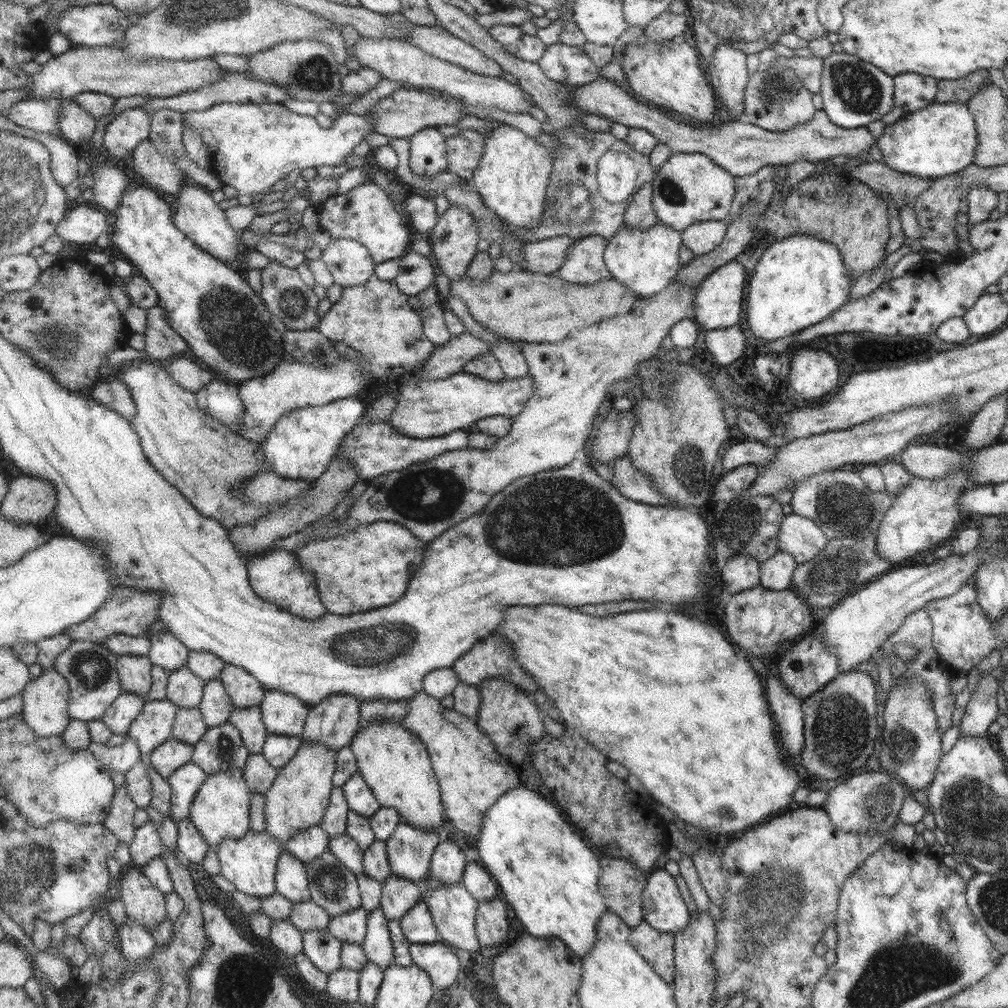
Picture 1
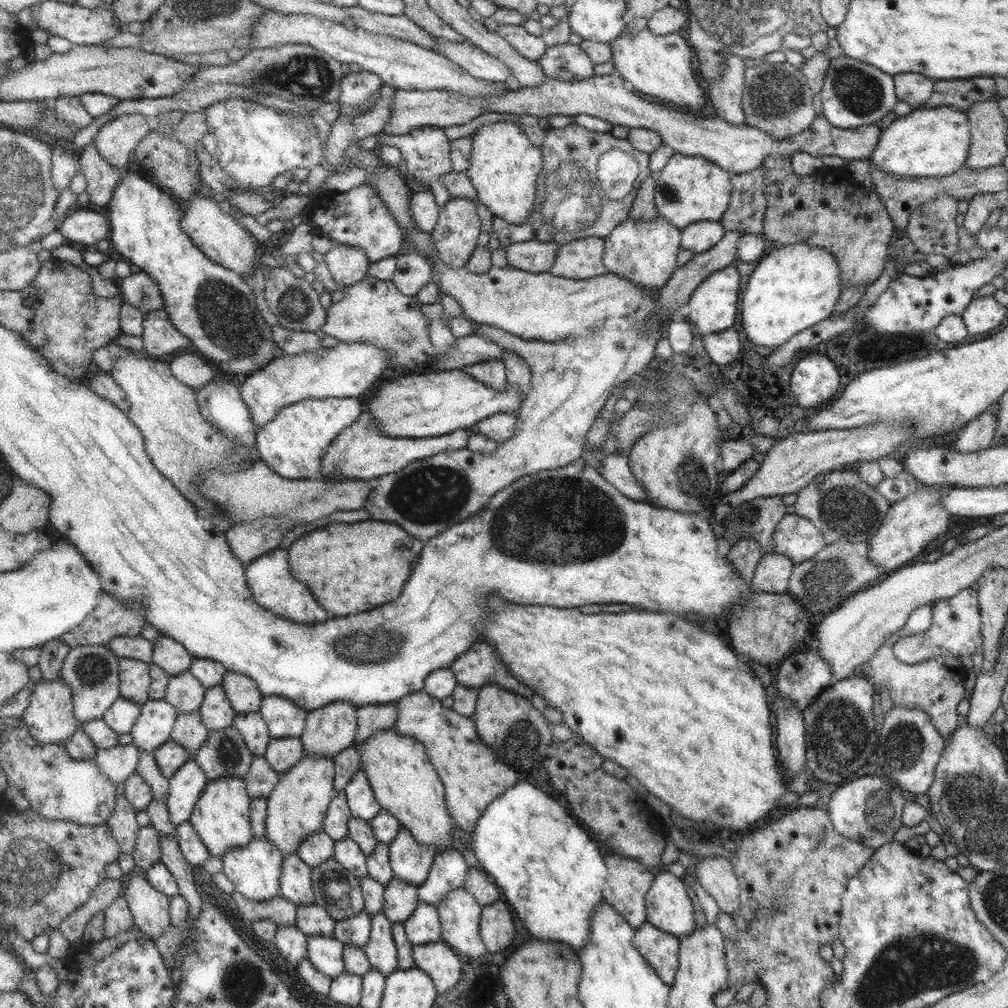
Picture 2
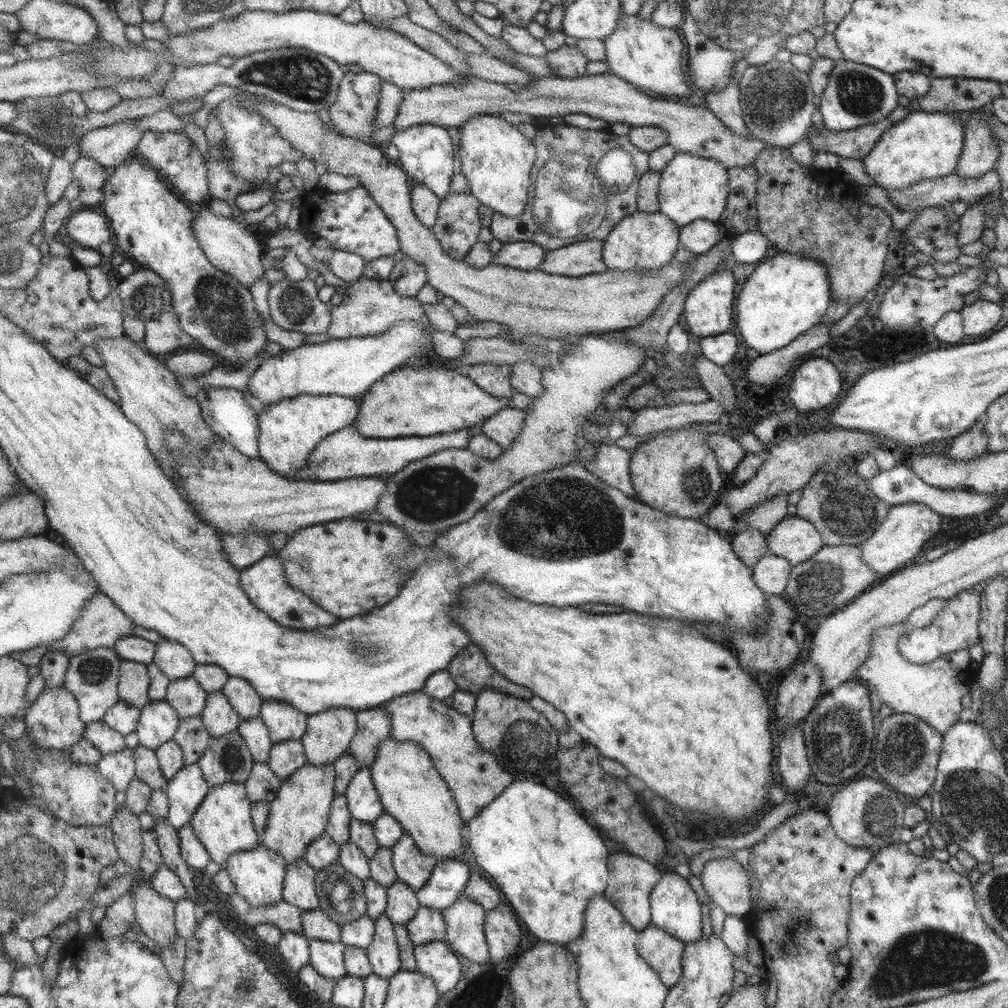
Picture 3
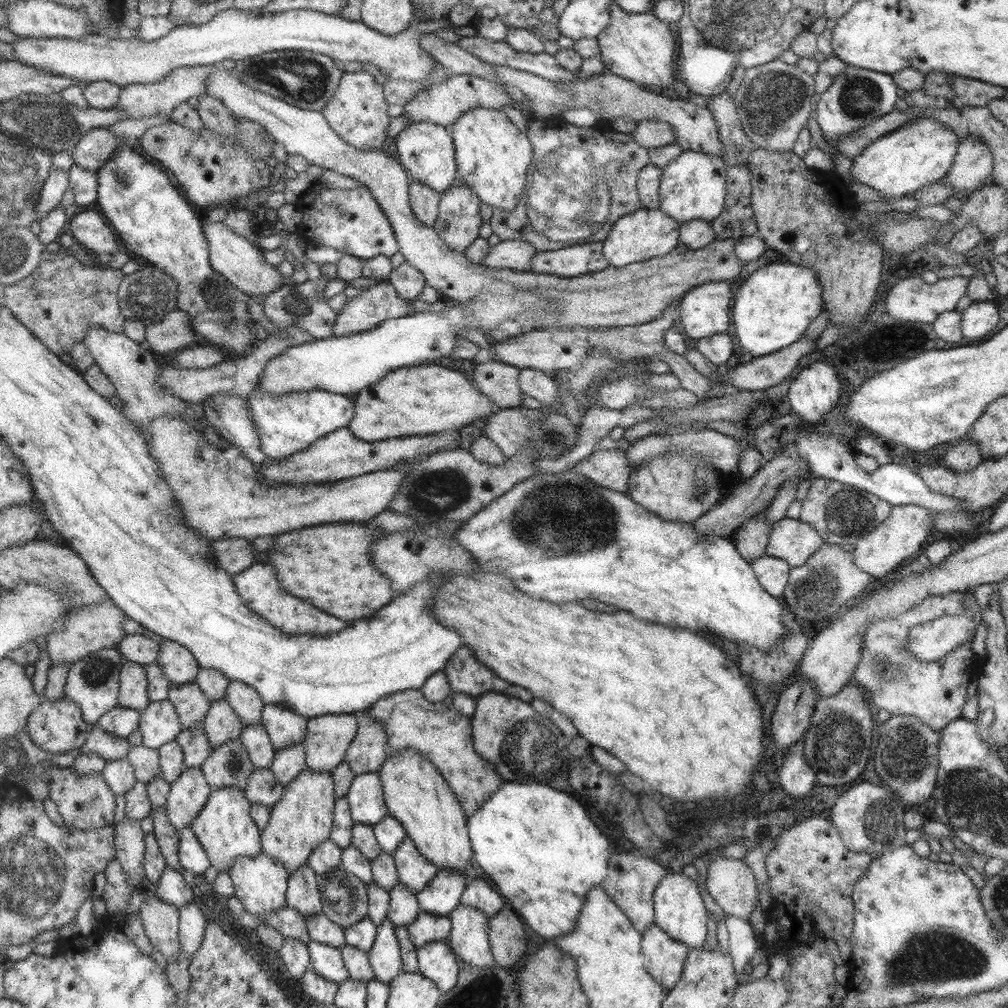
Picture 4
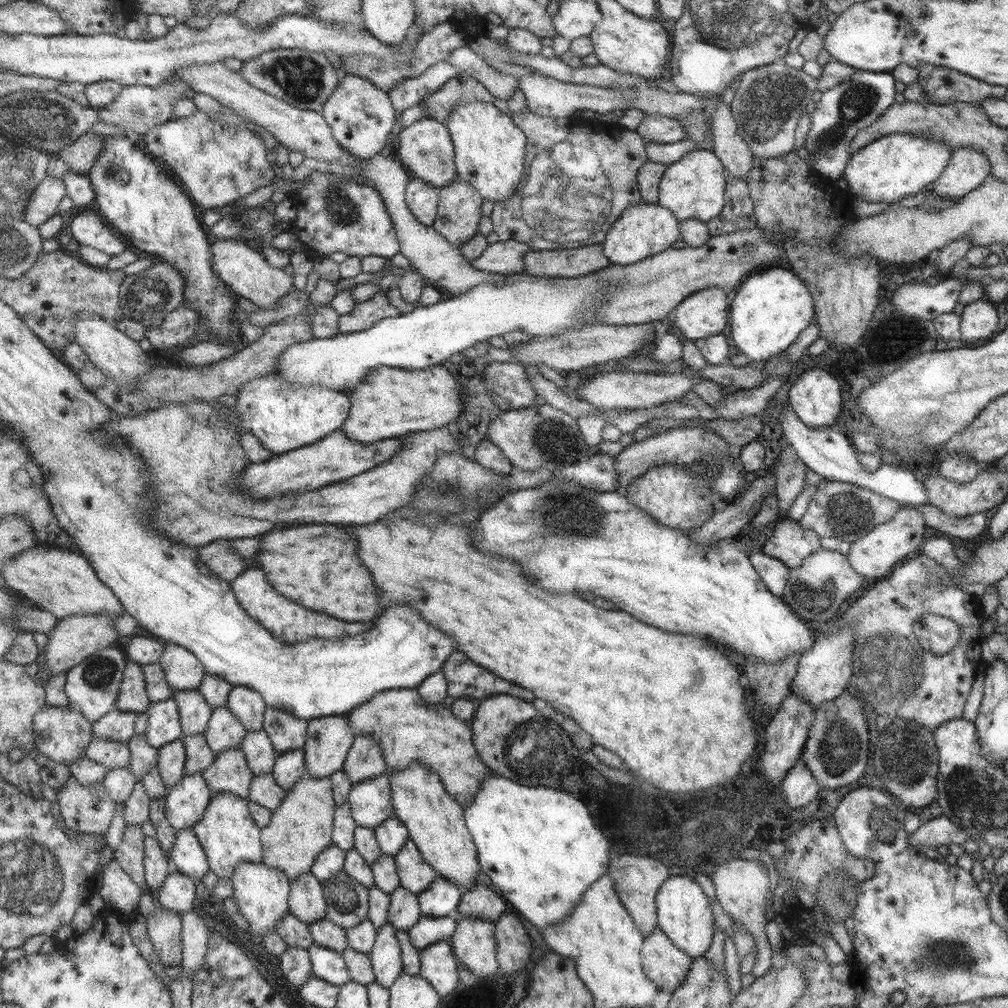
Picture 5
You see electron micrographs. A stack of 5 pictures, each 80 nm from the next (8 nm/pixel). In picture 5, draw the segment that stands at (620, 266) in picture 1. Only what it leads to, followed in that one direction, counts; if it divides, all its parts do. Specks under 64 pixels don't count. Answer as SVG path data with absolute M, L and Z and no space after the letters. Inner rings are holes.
M639 202L622 212L617 222L606 232L602 253L610 265L627 266L669 249L679 236L680 223L674 213L659 204Z

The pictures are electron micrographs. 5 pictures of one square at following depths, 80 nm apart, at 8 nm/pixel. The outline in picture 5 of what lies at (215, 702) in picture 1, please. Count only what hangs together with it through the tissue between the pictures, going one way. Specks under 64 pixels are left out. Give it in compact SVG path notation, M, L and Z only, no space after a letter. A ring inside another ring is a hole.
M228 707L214 709L209 719L209 729L204 734L209 747L217 755L233 747L241 747L248 730L236 714Z

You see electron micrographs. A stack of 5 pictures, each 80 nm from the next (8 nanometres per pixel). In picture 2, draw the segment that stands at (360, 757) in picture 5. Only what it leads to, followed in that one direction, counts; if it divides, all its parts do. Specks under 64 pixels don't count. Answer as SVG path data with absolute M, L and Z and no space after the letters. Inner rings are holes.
M369 703L358 708L358 736L355 748L363 742L367 742L375 732L384 729L394 729L399 720L400 712L398 704L395 703Z

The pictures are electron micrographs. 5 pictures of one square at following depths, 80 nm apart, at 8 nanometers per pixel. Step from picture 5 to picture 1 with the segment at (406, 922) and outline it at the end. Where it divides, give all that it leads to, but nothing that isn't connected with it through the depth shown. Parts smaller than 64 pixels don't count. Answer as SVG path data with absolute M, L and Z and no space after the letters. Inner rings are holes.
M392 875L384 882L381 908L389 920L406 915L421 900L423 887L415 881Z

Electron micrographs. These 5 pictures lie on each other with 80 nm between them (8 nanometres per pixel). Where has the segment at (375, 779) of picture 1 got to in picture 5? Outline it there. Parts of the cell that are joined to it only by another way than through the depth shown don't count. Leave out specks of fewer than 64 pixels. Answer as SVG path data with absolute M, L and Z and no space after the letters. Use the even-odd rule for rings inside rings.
M413 762L399 772L389 771L387 775L393 792L394 814L406 824L410 839L418 845L427 864L433 866L440 877L452 882L462 893L475 886L477 882L473 877L478 872L478 853L466 827L465 808L449 796L442 776L419 762Z

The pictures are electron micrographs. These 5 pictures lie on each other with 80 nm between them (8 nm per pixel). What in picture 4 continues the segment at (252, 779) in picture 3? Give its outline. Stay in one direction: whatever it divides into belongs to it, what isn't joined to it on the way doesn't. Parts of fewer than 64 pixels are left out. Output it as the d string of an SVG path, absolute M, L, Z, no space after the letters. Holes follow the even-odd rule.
M259 768L248 780L246 796L252 804L273 808L285 796L285 788L270 768Z

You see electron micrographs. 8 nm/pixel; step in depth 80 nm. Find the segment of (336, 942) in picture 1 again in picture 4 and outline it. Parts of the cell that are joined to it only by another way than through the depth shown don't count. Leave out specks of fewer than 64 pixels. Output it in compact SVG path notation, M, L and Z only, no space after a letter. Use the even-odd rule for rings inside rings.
M311 939L308 942L311 953L311 969L327 980L341 984L350 978L350 971L341 947L323 944Z

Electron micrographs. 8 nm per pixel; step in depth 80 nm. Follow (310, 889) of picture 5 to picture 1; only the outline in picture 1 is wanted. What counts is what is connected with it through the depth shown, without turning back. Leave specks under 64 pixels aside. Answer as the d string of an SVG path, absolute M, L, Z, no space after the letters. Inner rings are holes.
M284 850L279 858L276 892L292 903L312 900L307 865L287 850Z

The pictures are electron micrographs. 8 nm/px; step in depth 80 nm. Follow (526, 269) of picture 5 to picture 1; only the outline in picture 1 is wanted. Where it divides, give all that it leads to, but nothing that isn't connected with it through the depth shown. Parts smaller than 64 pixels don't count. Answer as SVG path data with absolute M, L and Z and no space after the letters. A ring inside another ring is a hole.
M589 235L577 239L565 253L563 265L553 276L575 285L593 285L611 279L603 260L607 239Z

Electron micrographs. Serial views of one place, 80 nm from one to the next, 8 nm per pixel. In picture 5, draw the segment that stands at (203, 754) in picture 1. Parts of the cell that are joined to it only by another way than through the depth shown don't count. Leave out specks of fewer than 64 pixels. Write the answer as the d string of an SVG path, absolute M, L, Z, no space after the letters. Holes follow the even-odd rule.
M242 746L218 754L215 762L202 775L207 786L213 790L214 796L225 792L231 792L245 800L249 800L251 796L255 775Z

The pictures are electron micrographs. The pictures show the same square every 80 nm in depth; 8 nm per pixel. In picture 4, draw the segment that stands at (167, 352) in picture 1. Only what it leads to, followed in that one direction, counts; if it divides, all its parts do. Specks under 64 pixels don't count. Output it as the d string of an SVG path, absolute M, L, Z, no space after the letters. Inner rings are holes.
M181 310L171 312L163 322L146 329L146 341L155 352L184 351L185 344L195 338L191 317Z

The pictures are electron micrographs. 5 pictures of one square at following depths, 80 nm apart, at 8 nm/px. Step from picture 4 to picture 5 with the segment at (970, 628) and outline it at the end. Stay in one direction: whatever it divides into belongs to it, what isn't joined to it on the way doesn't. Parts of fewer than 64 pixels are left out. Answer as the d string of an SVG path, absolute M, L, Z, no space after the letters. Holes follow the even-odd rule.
M925 612L913 624L911 630L919 647L935 656L943 656L958 643L960 628L955 621Z

